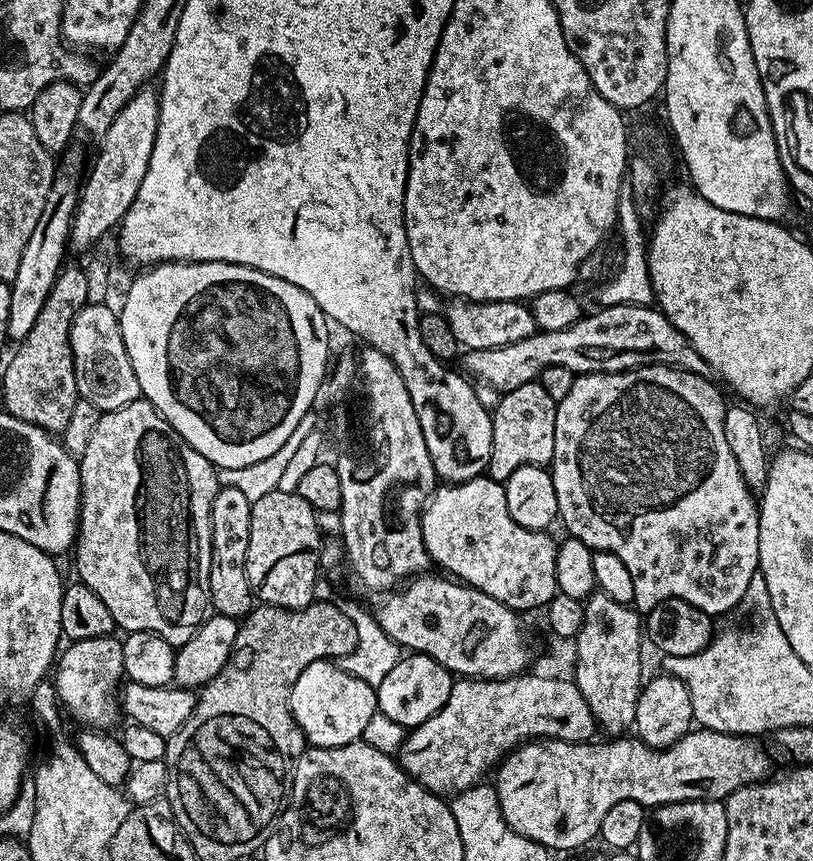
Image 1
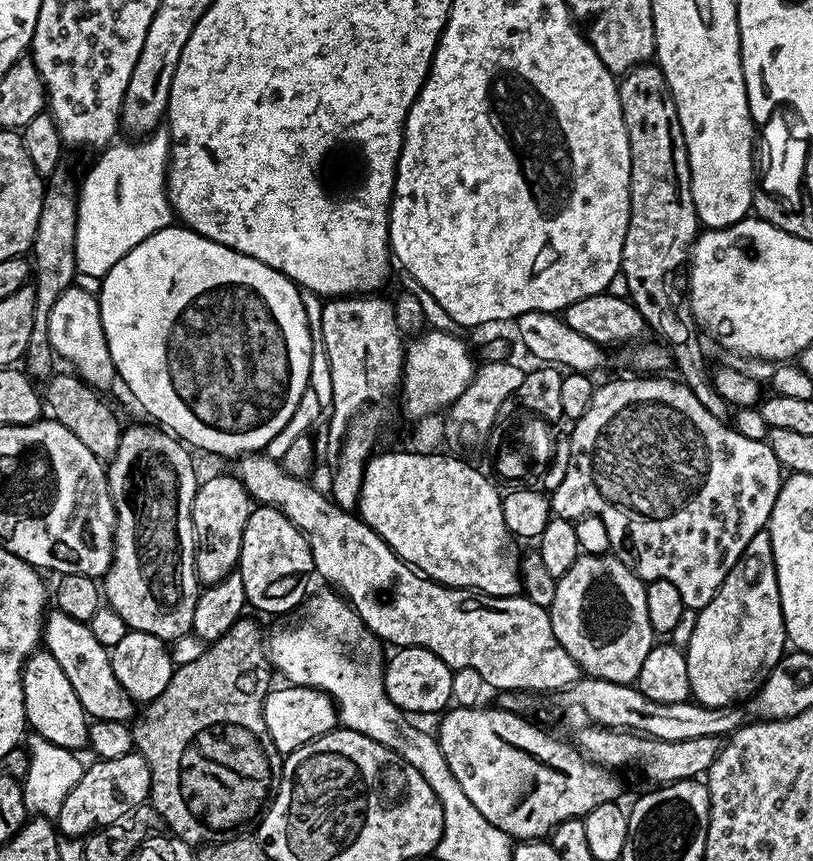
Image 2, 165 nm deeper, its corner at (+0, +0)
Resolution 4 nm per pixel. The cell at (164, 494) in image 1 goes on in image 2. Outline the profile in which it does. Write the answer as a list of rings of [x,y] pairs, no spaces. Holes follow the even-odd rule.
[[[140,424],[134,425],[133,428],[125,427],[120,434],[118,450],[112,455],[112,459],[106,468],[108,489],[111,492],[113,502],[116,504],[118,517],[116,520],[116,532],[113,536],[112,562],[102,580],[102,594],[107,607],[114,609],[128,624],[131,631],[154,634],[160,640],[171,642],[189,635],[193,631],[194,617],[197,613],[196,606],[202,591],[196,572],[196,545],[198,541],[196,538],[196,527],[192,518],[192,503],[198,487],[198,475],[196,476],[195,470],[192,469],[191,454],[193,455],[193,453],[167,431],[157,430],[155,427],[152,428],[143,428]]]

